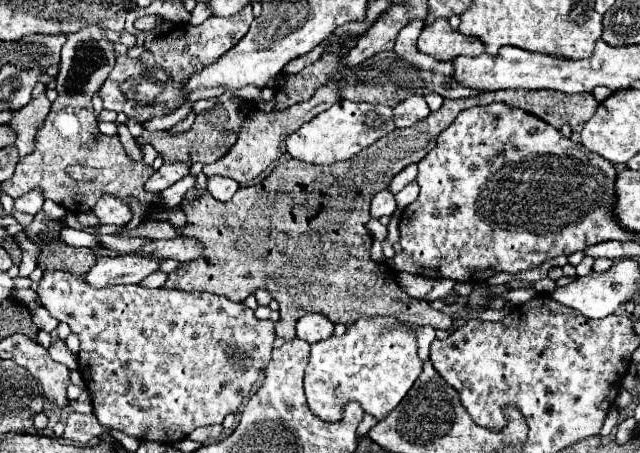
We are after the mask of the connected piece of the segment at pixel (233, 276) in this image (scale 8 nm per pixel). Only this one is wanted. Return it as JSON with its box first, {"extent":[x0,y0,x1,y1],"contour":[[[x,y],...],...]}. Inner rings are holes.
{"extent":[127,90,599,340],"contour":[[[499,90],[499,92],[485,92],[469,98],[457,98],[457,100],[445,100],[443,106],[437,112],[431,112],[425,120],[415,124],[415,128],[407,130],[395,130],[383,136],[383,140],[377,140],[371,148],[365,148],[359,152],[359,156],[353,156],[351,160],[343,164],[329,164],[329,166],[315,166],[301,160],[287,160],[273,168],[273,172],[253,186],[243,186],[233,200],[219,202],[209,192],[203,192],[199,198],[191,202],[183,202],[183,212],[187,216],[187,226],[183,232],[173,232],[169,222],[159,220],[143,220],[135,230],[127,232],[127,236],[145,236],[151,240],[159,238],[175,238],[179,234],[201,238],[207,242],[207,252],[199,260],[191,260],[181,264],[175,272],[169,274],[169,280],[165,288],[179,288],[185,292],[191,290],[207,290],[215,294],[223,294],[229,300],[245,300],[247,294],[255,292],[257,288],[271,290],[271,296],[279,302],[281,318],[275,324],[277,338],[293,340],[295,338],[295,324],[301,316],[309,312],[321,312],[331,322],[341,322],[349,326],[351,322],[367,316],[395,316],[399,320],[411,320],[419,326],[433,326],[433,328],[451,328],[451,316],[443,314],[435,308],[431,308],[429,302],[411,298],[397,282],[397,274],[391,268],[385,268],[383,264],[377,264],[369,258],[369,248],[373,238],[369,236],[365,224],[369,222],[369,204],[371,198],[387,188],[395,174],[399,174],[405,166],[419,162],[433,146],[439,136],[453,120],[455,116],[473,106],[485,106],[491,102],[507,102],[511,106],[519,106],[535,116],[541,116],[545,122],[553,124],[555,128],[561,128],[563,124],[577,126],[587,122],[599,102],[593,98],[593,94],[579,94],[579,96],[563,96],[563,92],[523,92],[523,90]]]}

